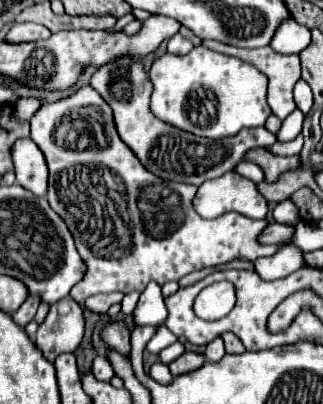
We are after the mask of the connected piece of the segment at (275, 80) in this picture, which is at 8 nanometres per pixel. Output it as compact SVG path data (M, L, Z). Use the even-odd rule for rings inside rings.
M205 39L203 45L209 47L209 49L213 49L213 51L219 51L219 53L237 57L237 59L241 59L241 61L245 61L245 63L251 63L251 65L255 65L261 73L265 73L267 79L269 79L267 101L269 101L269 107L271 107L273 115L277 115L279 119L285 119L289 113L295 111L293 87L295 87L295 83L297 83L299 77L301 77L299 55L279 55L279 53L275 53L271 47L261 47L261 49L239 49L239 47L233 47L233 45L221 43L221 41L211 41L211 39Z

